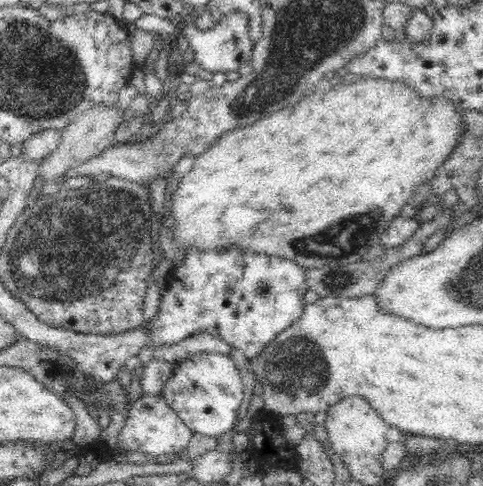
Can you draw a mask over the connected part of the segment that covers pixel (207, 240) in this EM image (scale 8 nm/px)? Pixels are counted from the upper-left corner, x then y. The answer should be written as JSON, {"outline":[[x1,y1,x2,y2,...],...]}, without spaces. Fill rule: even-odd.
{"outline":[[368,77,358,80,358,82,346,83,342,81,336,86,325,86,307,94,296,104,266,115,251,125,225,132,215,140,214,144,207,146,200,156,196,155,192,169,188,174,180,175,176,192,170,194,167,199,168,206,170,206,170,210,167,208,167,213,170,213,175,220,174,229,171,230,172,236,180,246,180,250,185,249,187,251,189,248,197,248,198,250,237,248,250,252,263,252,276,258,295,260,306,269,322,268,326,265,349,265,356,261,362,261,362,256,370,248,379,244,383,230,386,230,386,227,396,215,400,215,402,207,409,202,409,198,420,186,420,183,432,180,438,170,437,168,449,157,451,150,454,150,454,147,459,143,459,138,463,133,461,112,462,110,454,106,451,100,442,96,442,98,430,102,411,90,405,82,399,80,392,82,386,78],[342,228,344,228,344,232,332,238,332,234,340,232],[316,236,328,236,328,240,322,238,320,242,315,242,314,238]]}

